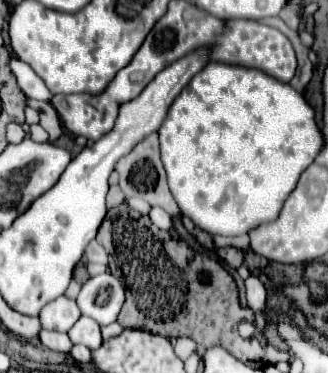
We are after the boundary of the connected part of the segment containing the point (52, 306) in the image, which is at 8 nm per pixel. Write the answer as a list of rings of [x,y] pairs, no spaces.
[[[65,295],[47,303],[39,315],[41,325],[45,329],[61,331],[61,333],[67,333],[77,323],[79,317],[81,317],[81,311],[79,311],[77,303]]]

